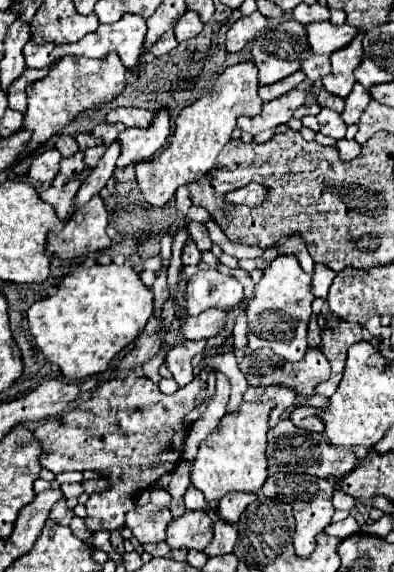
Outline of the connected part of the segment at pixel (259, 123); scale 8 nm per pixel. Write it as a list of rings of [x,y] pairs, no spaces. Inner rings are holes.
[[[294,89],[274,101],[268,101],[264,103],[262,107],[262,113],[256,115],[256,117],[238,117],[238,127],[244,131],[244,133],[252,133],[252,135],[258,135],[260,131],[264,129],[274,129],[276,125],[282,125],[282,123],[288,123],[294,115],[294,111],[298,107],[302,107],[306,103],[306,91],[300,91],[300,89]]]

